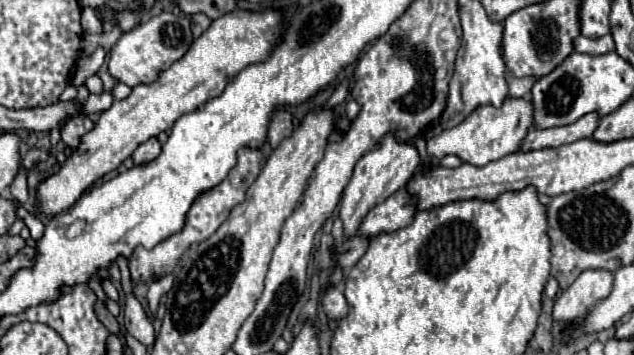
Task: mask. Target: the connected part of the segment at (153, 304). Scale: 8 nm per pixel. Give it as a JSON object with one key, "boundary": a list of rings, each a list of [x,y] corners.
{"boundary":[[[167,275],[165,279],[161,281],[151,281],[149,285],[149,293],[147,293],[147,303],[149,303],[149,311],[155,313],[157,307],[159,307],[159,299],[163,293],[167,293],[173,285],[173,275]]]}

